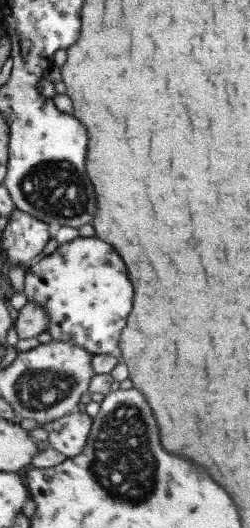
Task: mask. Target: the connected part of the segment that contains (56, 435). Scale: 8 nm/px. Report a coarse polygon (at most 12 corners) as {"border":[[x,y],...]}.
{"border":[[86,411],[46,423],[51,446],[79,456],[94,429]]}

